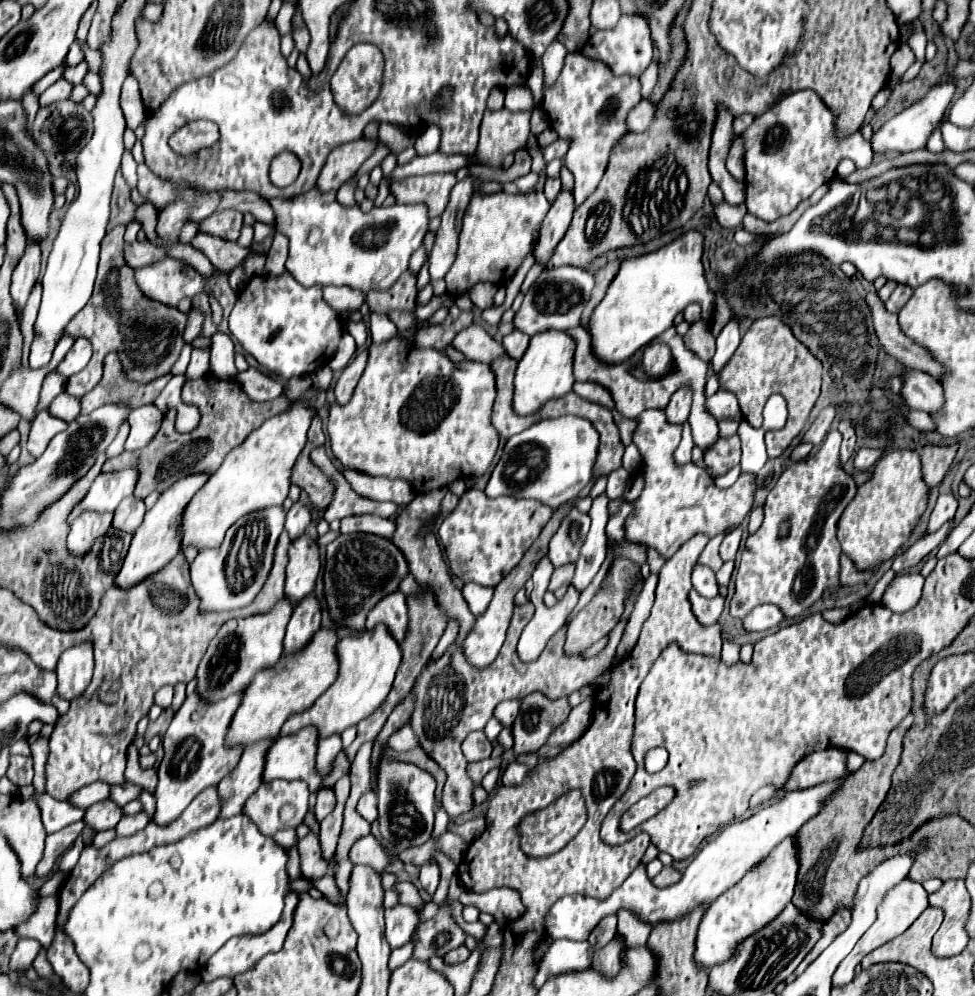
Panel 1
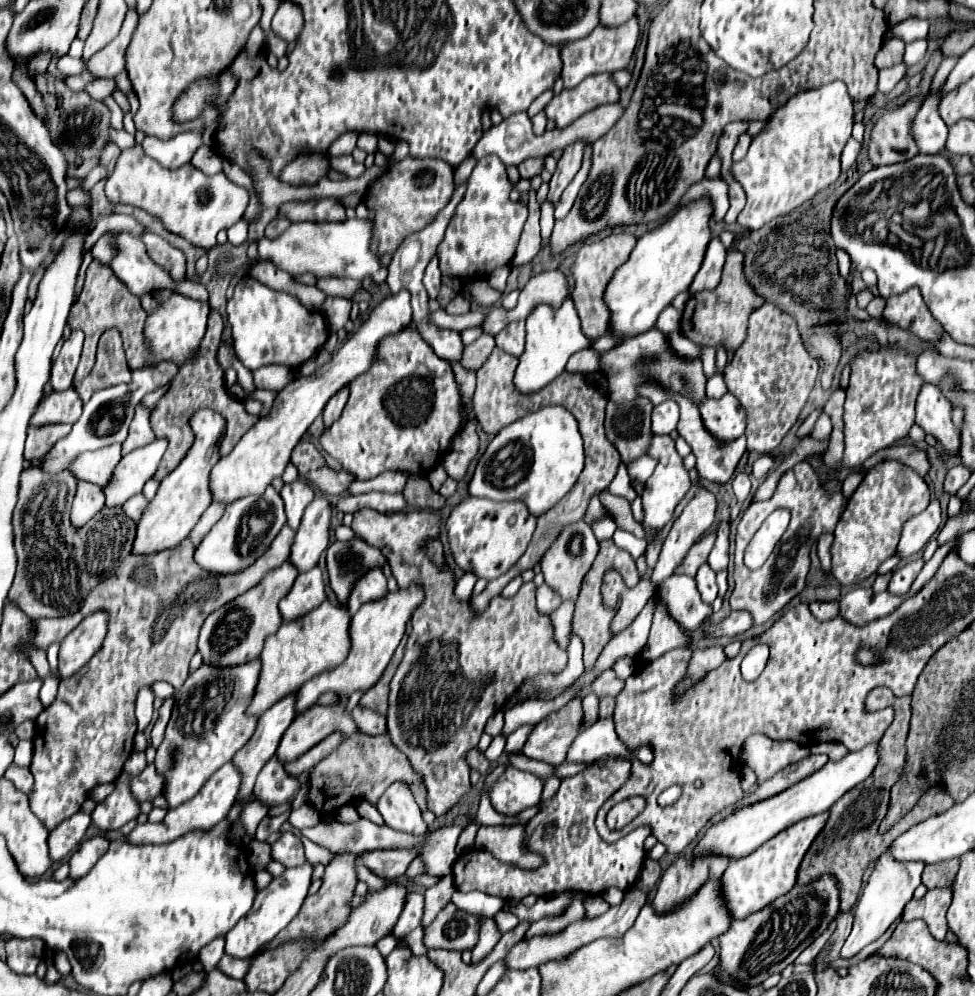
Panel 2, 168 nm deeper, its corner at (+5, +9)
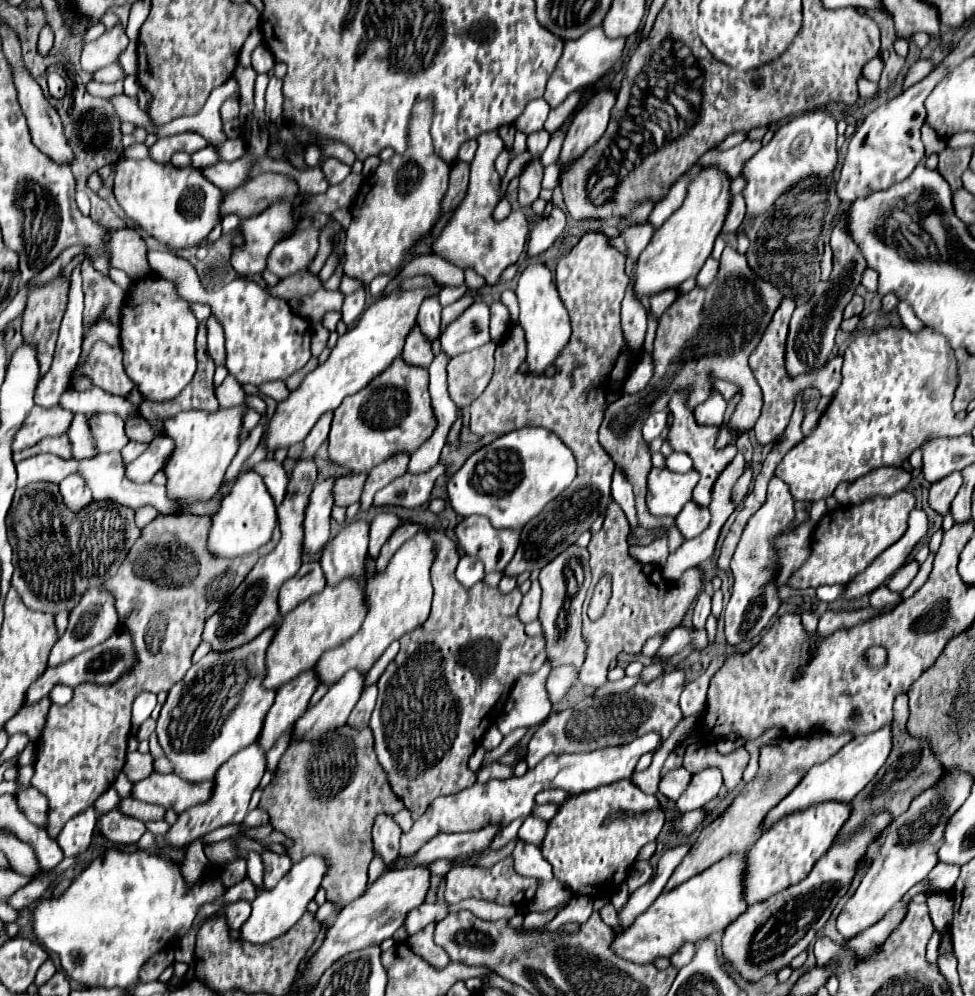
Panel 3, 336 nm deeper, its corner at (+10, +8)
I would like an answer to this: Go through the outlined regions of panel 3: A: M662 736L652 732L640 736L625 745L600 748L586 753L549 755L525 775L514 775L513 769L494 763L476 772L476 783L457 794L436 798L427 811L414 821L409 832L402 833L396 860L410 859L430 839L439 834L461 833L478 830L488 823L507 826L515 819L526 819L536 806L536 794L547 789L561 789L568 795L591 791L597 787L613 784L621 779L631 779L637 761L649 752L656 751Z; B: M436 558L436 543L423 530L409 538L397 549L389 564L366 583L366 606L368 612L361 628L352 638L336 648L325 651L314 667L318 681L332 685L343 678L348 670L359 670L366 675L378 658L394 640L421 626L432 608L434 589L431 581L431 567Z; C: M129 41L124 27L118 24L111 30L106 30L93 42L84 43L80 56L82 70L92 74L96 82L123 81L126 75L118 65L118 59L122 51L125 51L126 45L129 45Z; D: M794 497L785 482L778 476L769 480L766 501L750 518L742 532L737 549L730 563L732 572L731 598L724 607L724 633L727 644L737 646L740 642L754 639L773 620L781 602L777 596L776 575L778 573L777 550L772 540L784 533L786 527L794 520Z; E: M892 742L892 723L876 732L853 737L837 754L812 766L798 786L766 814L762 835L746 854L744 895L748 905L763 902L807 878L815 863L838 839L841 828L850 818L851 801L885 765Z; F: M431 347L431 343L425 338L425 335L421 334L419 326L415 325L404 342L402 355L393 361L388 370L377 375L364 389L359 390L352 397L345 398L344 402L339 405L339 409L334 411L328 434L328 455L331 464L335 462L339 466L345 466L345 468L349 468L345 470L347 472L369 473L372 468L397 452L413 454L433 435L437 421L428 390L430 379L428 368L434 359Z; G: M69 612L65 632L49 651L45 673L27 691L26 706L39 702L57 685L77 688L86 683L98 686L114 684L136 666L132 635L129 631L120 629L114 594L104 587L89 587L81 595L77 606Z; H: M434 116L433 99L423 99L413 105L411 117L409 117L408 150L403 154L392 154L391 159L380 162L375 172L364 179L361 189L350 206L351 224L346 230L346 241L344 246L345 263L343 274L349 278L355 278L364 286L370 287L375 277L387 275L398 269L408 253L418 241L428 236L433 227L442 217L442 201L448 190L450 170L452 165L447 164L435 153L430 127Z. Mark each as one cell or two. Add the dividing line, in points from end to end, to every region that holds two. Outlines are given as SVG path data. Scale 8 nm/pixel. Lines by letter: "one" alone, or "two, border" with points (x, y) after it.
A: two, border (513, 775), (505, 779), (491, 778), (485, 783), (476, 783)
B: one
C: two, border (117, 63), (101, 67), (93, 75)
D: one
E: two, border (849, 803), (831, 799), (815, 805), (809, 805), (781, 817), (763, 830)
F: two, border (401, 356), (410, 365), (417, 365), (427, 369)
G: two, border (119, 629), (102, 642), (97, 643), (75, 657), (58, 665), (48, 667)
H: one

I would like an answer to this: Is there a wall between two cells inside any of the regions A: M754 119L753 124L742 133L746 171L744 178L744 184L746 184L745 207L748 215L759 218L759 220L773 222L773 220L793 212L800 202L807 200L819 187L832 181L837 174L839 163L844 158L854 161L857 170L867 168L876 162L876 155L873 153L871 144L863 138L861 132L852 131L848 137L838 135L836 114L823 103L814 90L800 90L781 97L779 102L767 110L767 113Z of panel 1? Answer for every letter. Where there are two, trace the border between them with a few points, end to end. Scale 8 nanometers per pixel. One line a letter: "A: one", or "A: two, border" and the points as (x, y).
A: one

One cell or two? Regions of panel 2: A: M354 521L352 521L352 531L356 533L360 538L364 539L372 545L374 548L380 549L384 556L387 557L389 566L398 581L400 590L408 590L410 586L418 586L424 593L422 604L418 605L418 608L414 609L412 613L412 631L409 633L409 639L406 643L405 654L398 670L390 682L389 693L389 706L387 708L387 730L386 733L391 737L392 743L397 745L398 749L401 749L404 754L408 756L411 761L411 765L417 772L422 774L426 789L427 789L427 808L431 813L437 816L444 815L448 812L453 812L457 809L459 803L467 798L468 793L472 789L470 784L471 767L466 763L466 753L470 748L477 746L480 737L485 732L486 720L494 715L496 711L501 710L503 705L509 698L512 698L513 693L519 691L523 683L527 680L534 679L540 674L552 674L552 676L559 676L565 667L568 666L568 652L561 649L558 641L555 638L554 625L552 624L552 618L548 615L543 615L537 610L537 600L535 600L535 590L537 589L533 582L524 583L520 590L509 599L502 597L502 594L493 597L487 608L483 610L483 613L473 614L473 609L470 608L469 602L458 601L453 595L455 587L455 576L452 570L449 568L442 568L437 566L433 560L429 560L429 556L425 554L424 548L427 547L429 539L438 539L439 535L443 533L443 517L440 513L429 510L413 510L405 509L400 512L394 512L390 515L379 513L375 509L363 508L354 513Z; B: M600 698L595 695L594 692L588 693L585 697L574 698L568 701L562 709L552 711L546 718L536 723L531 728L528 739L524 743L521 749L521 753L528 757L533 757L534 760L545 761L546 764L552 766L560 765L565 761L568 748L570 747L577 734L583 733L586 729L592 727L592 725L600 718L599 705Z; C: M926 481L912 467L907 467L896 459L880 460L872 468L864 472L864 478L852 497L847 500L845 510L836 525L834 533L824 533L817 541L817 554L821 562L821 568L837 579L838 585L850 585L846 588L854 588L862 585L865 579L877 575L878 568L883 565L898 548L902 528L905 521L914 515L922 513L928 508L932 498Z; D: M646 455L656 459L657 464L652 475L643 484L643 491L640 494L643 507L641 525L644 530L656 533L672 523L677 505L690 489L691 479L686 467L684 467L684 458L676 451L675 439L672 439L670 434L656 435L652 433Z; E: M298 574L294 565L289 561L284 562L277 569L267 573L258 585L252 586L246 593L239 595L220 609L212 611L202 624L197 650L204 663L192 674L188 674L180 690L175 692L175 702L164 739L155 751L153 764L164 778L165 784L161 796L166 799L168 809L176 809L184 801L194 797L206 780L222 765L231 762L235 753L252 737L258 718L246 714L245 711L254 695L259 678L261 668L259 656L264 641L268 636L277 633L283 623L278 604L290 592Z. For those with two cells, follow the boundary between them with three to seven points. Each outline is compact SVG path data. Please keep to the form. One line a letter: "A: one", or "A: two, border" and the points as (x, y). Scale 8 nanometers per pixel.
A: one
B: two, border (581, 700), (582, 717), (578, 726), (579, 732)
C: two, border (833, 533), (830, 547), (831, 572)
D: one
E: two, border (258, 658), (256, 657), (242, 664), (225, 667), (203, 664)

